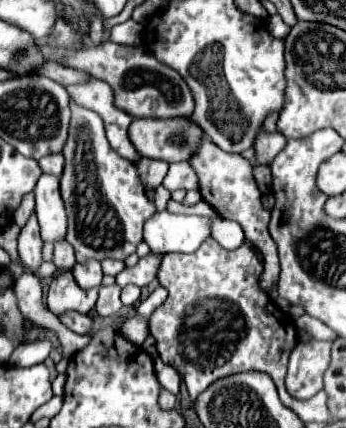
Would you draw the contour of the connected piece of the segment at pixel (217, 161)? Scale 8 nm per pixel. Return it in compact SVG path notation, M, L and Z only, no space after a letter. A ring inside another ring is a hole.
M203 141L203 145L199 145L199 153L195 153L195 157L189 157L189 163L199 177L199 193L203 201L207 201L223 219L237 221L245 231L245 239L261 253L263 273L259 277L259 289L271 295L271 285L275 285L275 281L279 279L279 257L277 257L275 241L267 231L269 211L265 211L261 205L261 191L253 179L251 163L241 155L233 155L219 149L211 141Z

